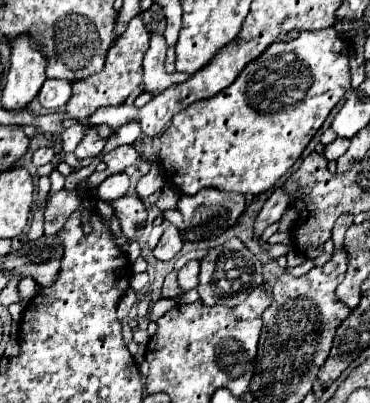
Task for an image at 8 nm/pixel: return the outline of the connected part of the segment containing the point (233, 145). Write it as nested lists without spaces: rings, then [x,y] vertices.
[[[334,28],[318,32],[300,32],[292,42],[272,44],[260,58],[250,62],[238,80],[214,98],[194,102],[178,112],[166,132],[160,136],[160,164],[168,182],[182,194],[196,194],[202,188],[218,188],[238,194],[264,194],[270,190],[302,156],[308,142],[324,124],[330,110],[344,98],[350,88],[350,48]]]

